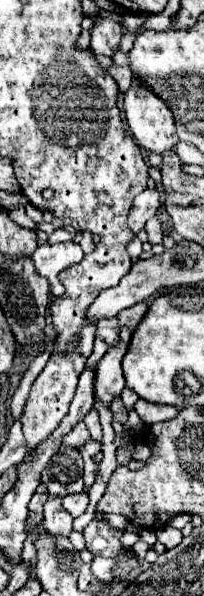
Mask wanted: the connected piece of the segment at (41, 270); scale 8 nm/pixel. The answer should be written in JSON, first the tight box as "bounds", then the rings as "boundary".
{"bounds":[31,241,83,297],"boundary":[[[73,241],[52,245],[45,243],[38,246],[31,255],[35,263],[35,271],[49,279],[50,285],[54,287],[55,297],[60,297],[64,293],[64,287],[58,279],[59,271],[76,265],[77,261],[81,261],[83,257],[82,248]]]}

